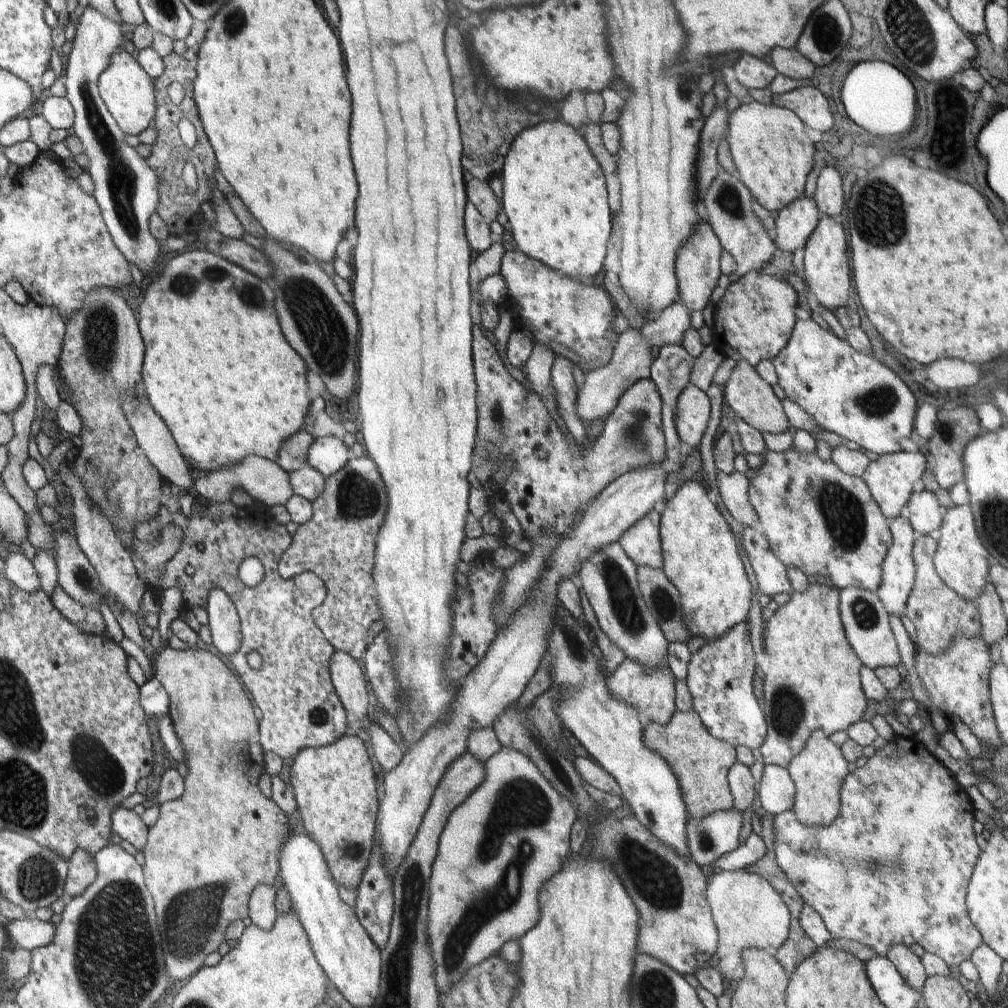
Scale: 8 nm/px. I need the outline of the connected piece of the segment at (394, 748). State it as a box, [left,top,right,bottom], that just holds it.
[365,722,403,772]

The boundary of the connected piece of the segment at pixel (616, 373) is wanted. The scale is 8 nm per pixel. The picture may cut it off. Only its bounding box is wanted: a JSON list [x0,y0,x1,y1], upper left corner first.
[575,302,691,422]

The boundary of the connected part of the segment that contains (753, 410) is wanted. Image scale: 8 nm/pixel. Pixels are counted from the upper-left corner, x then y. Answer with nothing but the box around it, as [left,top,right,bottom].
[721,360,789,434]

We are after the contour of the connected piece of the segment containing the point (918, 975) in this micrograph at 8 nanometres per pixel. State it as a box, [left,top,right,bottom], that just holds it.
[885,946,927,994]

